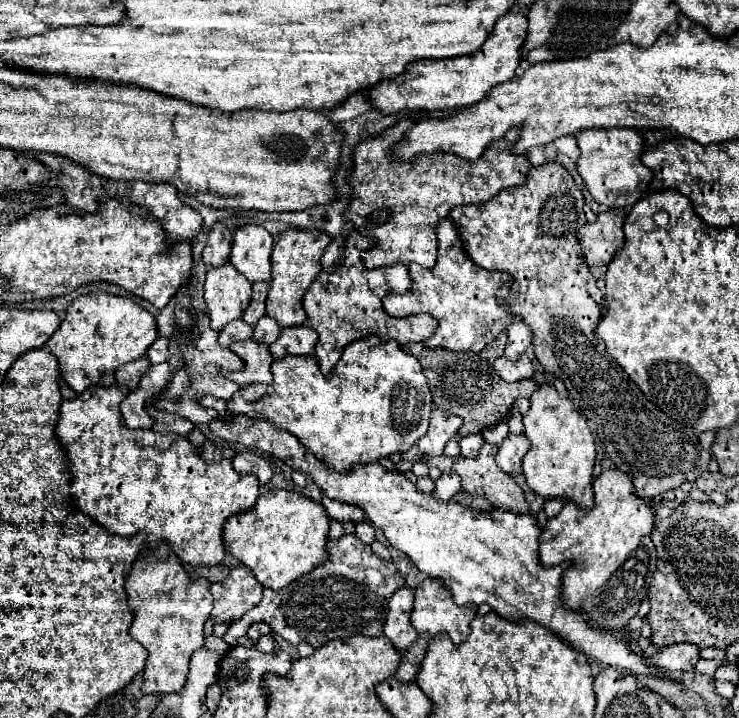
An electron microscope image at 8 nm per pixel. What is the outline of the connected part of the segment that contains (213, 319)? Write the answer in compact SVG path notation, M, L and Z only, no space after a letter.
M224 264L224 268L208 268L204 300L208 306L210 326L216 332L220 332L228 322L242 318L250 304L250 296L252 284L248 284L232 264Z

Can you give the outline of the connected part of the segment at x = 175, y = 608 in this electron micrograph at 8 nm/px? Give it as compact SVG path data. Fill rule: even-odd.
M158 544L156 548L142 552L136 564L132 564L132 572L126 580L126 592L134 614L130 636L148 650L142 684L144 694L168 694L184 686L188 660L196 648L202 648L202 628L212 612L212 594L208 588L208 580L192 580L186 574L186 568L168 544Z

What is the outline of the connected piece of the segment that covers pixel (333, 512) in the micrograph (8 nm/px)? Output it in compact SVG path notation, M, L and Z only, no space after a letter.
M322 496L322 506L326 508L326 512L328 512L328 516L332 520L354 522L354 524L364 520L364 512L360 508L344 504L344 502L338 502L338 500L328 500L328 496Z

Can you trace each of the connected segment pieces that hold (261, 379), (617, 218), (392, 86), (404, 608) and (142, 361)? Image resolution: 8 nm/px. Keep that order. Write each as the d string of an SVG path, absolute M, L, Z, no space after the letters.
M244 340L236 342L230 346L230 350L240 356L244 362L244 370L240 372L226 372L224 376L238 384L240 388L250 386L250 384L272 384L272 372L270 366L274 362L272 354L268 352L268 346L258 344L254 340Z
M610 208L600 212L594 224L586 224L578 230L578 242L582 246L580 252L596 280L605 276L608 262L624 244L624 216L624 210Z
M508 12L496 22L494 32L486 38L478 54L456 56L448 60L420 60L420 64L408 64L408 68L396 76L396 80L384 80L384 84L378 84L370 90L370 104L388 116L396 116L400 112L442 112L476 104L494 86L516 76L516 68L522 60L520 48L526 40L526 34L528 18L520 12Z
M396 590L388 602L388 616L384 624L384 636L390 638L396 650L408 648L418 636L418 632L410 624L410 610L412 610L412 590Z
M146 356L144 358L138 358L136 362L124 364L122 368L116 368L116 374L114 374L116 376L116 382L120 386L128 388L128 390L134 390L136 384L138 384L138 380L140 380L140 376L146 372L148 366L150 366L150 362L148 362Z

